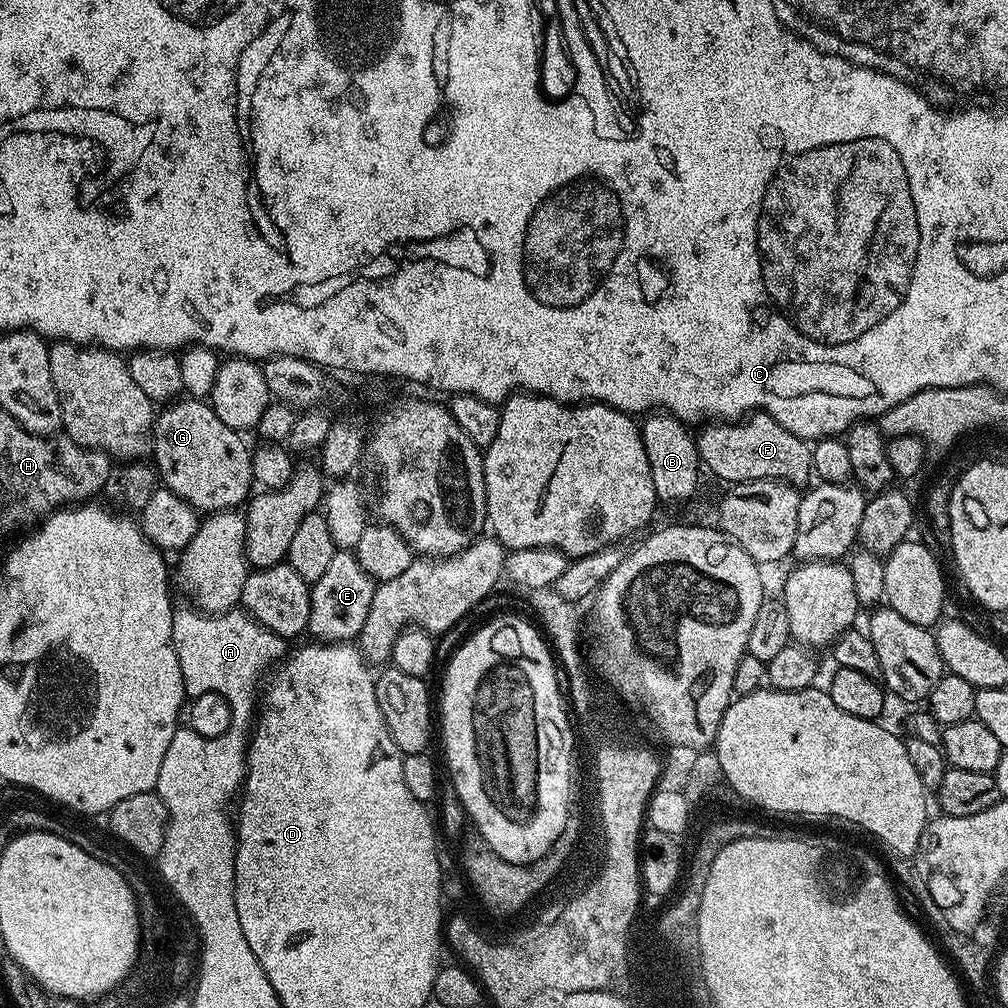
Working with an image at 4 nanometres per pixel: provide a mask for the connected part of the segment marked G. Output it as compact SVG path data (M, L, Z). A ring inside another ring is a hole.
M200 398L177 399L161 412L164 413L161 416L159 413L155 417L150 441L151 455L156 455L154 467L158 473L159 483L174 494L178 494L178 498L182 498L200 514L239 509L249 499L254 488L252 452L244 441L245 437L230 426L226 426L226 422L222 422L222 418L214 414L211 403Z

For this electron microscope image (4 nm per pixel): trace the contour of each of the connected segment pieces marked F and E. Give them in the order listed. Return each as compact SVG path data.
M755 411L735 422L708 422L696 436L700 463L729 485L747 480L785 480L793 486L807 485L813 479L812 448L809 441L786 430L767 412Z
M338 550L334 558L330 558L330 566L322 573L322 578L311 585L307 635L316 642L355 641L366 622L366 614L370 614L370 602L374 602L376 585L377 581L362 570L355 551Z

